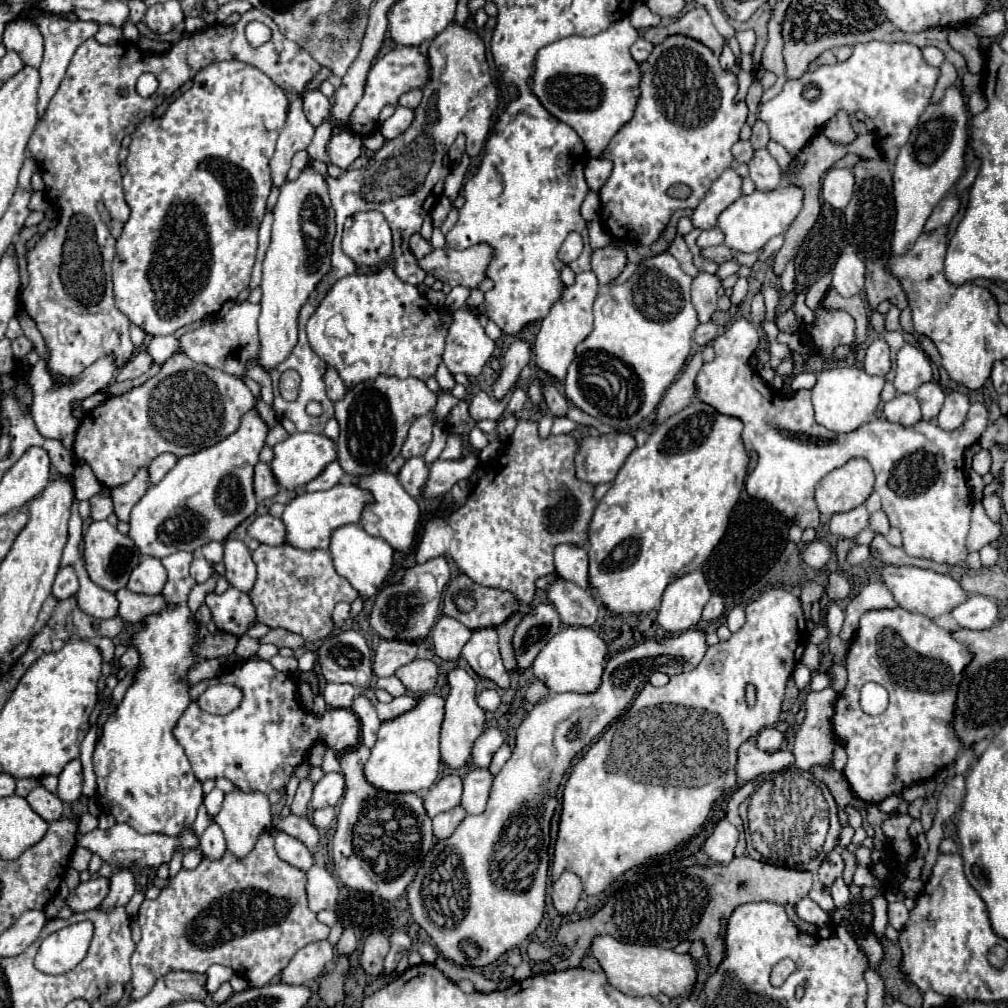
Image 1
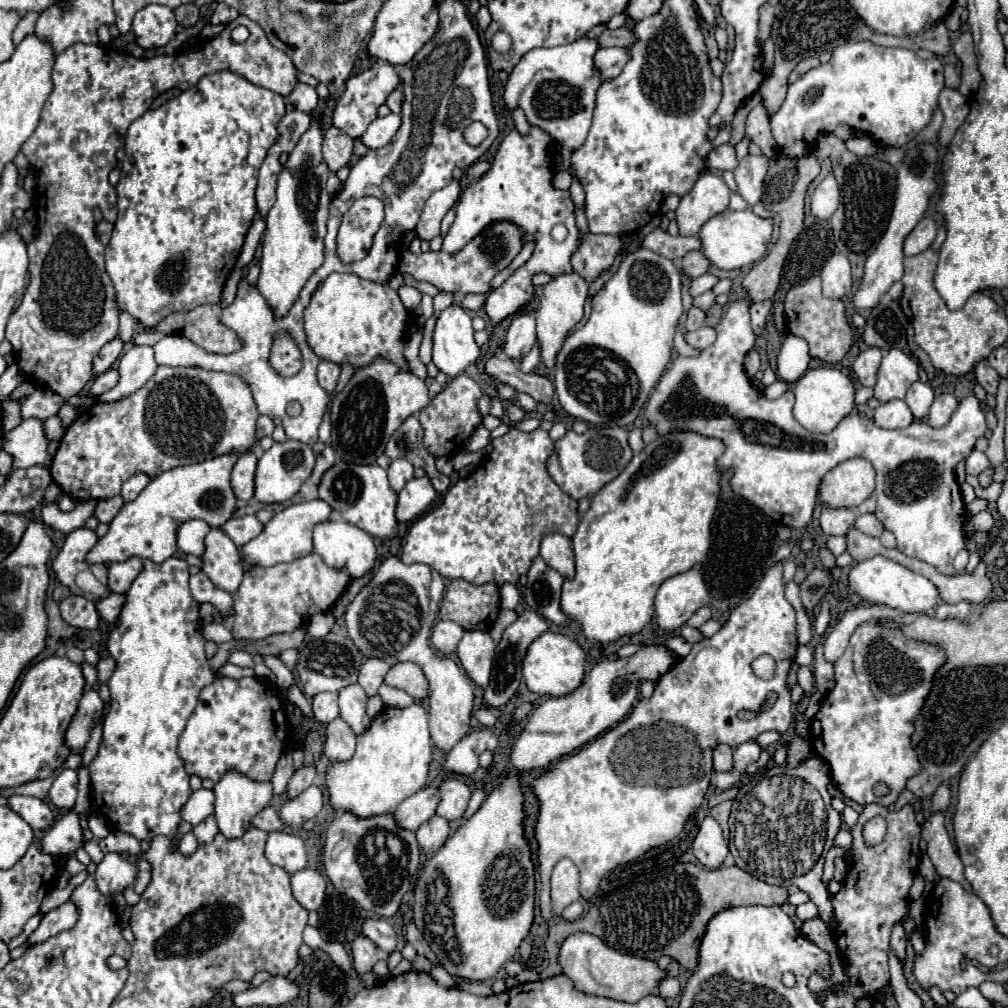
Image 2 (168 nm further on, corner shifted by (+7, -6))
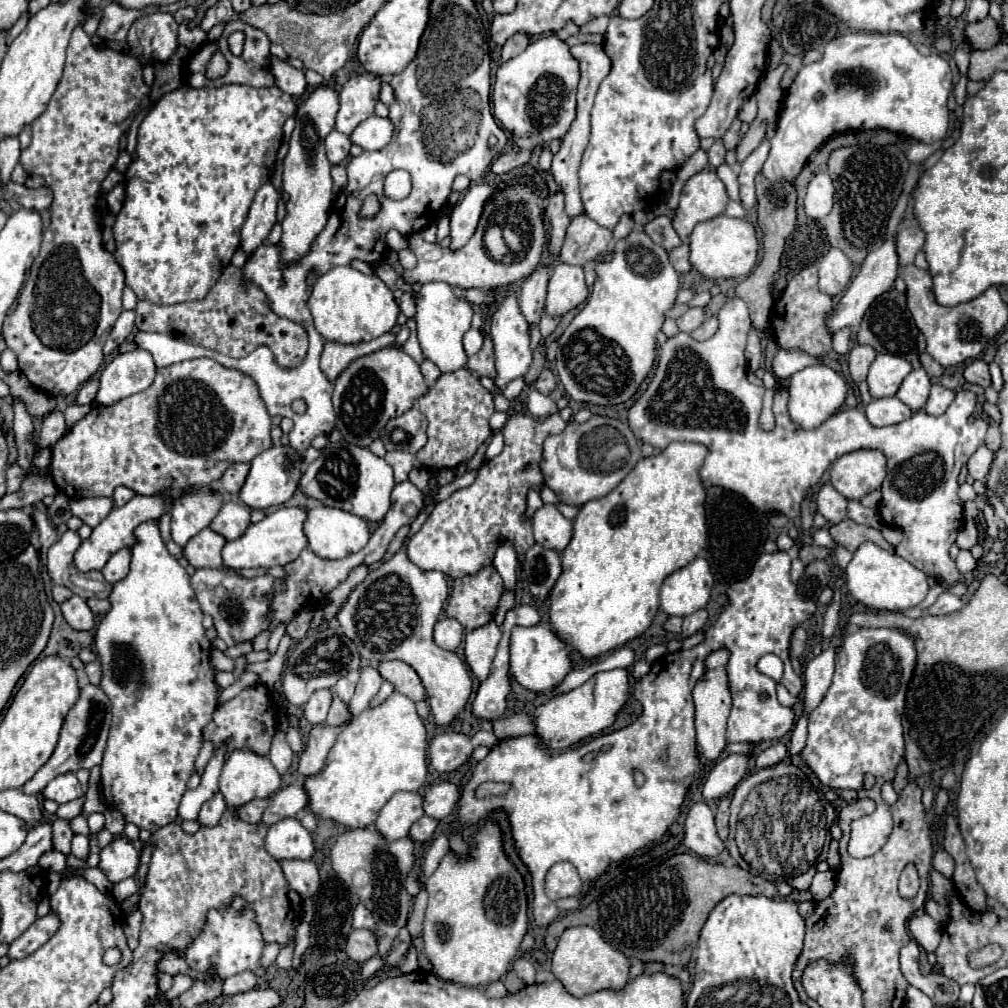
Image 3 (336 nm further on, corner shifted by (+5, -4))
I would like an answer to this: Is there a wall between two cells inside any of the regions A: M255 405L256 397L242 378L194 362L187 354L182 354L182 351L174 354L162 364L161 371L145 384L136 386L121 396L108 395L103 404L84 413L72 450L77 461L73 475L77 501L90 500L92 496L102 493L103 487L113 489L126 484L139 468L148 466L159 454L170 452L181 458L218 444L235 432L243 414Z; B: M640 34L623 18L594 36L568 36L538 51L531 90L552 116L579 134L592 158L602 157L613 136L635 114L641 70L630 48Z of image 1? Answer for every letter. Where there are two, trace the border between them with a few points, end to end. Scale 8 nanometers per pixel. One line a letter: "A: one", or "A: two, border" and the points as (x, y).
A: two, border (77, 462), (79, 460), (84, 461), (90, 467), (94, 476), (104, 486)
B: one

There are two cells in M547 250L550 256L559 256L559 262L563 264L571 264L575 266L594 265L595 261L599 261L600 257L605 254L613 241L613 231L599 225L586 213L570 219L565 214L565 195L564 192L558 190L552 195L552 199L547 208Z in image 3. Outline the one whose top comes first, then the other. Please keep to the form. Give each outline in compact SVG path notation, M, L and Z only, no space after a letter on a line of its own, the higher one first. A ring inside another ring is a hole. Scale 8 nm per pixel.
M558 190L552 195L547 208L547 250L550 256L559 256L565 241L566 231L571 219L565 214L565 195Z
M584 213L571 219L559 253L559 262L582 267L594 265L611 244L614 244L613 231L602 227Z

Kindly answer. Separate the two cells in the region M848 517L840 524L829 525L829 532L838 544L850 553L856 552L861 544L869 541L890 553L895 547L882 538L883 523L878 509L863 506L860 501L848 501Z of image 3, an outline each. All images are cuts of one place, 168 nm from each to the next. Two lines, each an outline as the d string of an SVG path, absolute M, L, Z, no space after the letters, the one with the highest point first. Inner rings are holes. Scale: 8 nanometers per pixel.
M850 500L848 501L848 518L857 524L863 524L863 526L870 526L870 528L876 528L881 530L883 523L878 509L868 508L863 506L860 501Z
M848 517L842 520L840 524L829 525L828 527L836 542L841 544L843 548L847 548L850 553L856 552L866 541L872 542L890 553L895 553L895 547L891 546L885 538L882 538L881 530L857 524Z

